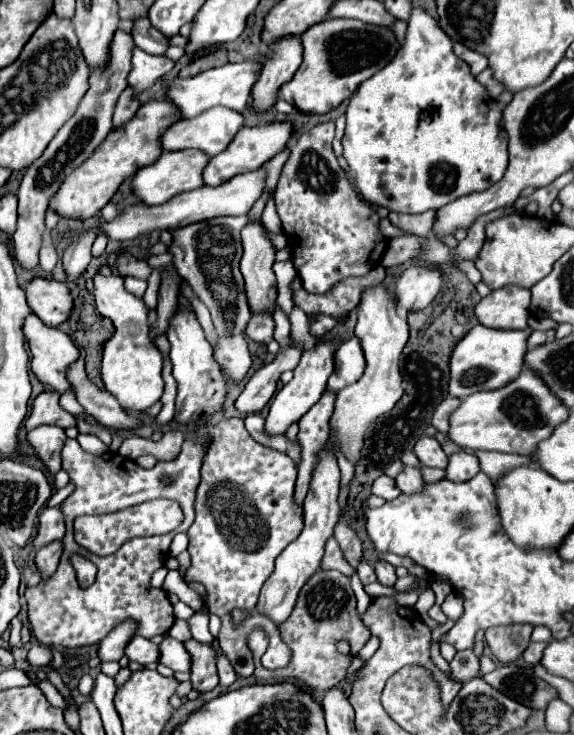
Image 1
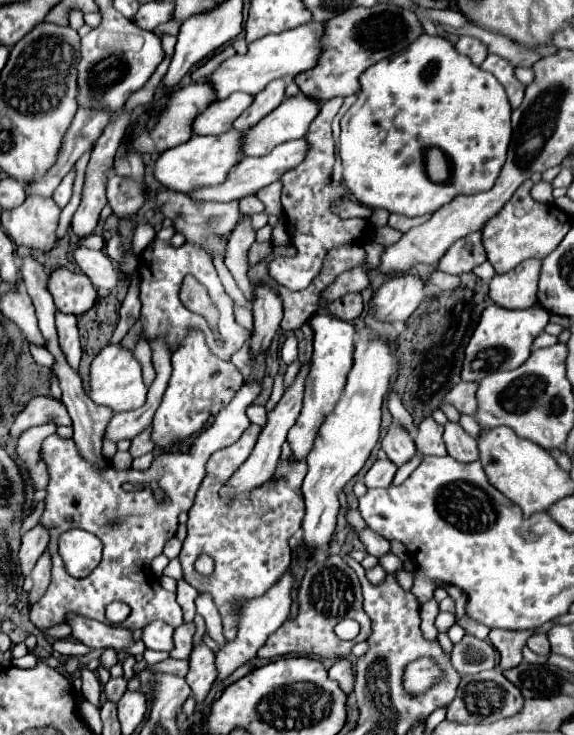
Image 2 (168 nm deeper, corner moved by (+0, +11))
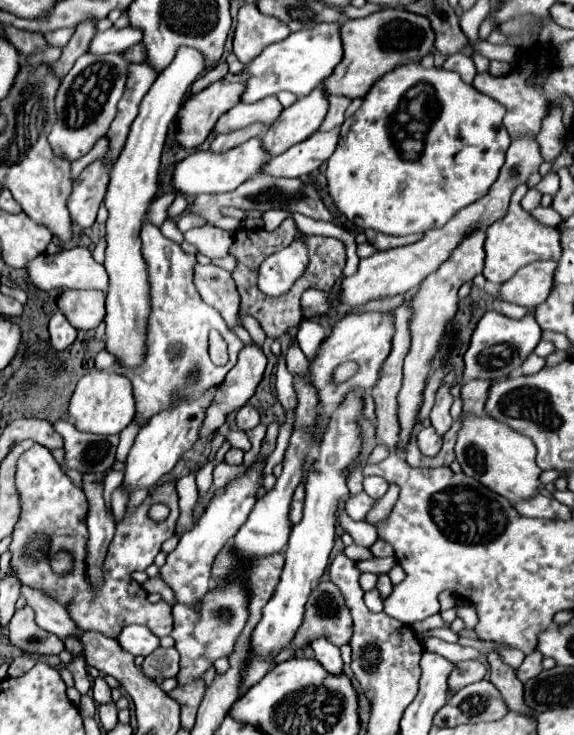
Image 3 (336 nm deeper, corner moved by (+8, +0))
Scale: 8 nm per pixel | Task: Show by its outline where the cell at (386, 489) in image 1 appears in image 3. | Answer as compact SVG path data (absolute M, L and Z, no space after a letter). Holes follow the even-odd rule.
M365 476L363 486L365 486L365 492L367 492L371 498L375 498L375 500L379 500L379 498L387 492L387 488L389 488L387 480L383 480L383 478L379 478L379 476Z

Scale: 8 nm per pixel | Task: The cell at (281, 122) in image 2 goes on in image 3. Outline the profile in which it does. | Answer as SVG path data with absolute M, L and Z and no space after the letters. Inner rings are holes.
M321 88L299 98L293 106L285 108L279 118L261 136L263 150L269 156L279 156L297 142L307 140L317 132L327 114L327 98Z

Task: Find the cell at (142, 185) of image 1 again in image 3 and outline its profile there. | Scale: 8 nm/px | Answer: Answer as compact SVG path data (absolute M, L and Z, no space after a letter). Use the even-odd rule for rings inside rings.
M249 140L241 146L235 146L227 152L211 152L211 150L197 150L183 158L181 162L175 164L173 170L173 190L183 196L199 196L199 194L221 194L221 192L231 192L239 184L243 184L247 178L255 176L261 166L265 164L265 150L261 146L261 140Z

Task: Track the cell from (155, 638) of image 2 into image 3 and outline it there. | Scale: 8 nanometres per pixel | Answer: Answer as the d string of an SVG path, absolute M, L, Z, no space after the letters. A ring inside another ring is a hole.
M127 626L117 640L127 652L135 656L149 656L159 648L159 638L145 626Z

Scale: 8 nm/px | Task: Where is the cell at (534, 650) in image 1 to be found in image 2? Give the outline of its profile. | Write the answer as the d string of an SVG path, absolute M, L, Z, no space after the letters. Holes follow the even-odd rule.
M537 633L537 635L531 635L529 641L527 641L527 647L537 653L537 655L549 655L551 653L551 647L549 647L549 641L547 641L547 635L545 633Z

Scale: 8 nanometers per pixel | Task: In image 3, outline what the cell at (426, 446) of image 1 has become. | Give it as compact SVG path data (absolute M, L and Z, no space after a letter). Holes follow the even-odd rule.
M431 426L423 428L423 430L417 434L417 442L419 442L421 454L425 454L425 456L437 456L439 450L441 450L441 444L443 444L441 436L437 436Z

